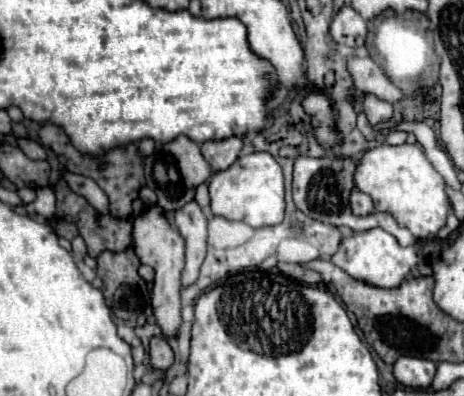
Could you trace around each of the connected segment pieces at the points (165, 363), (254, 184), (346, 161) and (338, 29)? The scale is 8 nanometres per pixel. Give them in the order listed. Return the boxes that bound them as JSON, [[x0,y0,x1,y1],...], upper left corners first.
[[150,336,174,372],[210,152,284,228],[292,156,414,246],[330,6,368,48]]

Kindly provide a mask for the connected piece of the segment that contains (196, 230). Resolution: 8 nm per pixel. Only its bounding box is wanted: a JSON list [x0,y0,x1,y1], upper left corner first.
[176,200,206,286]

